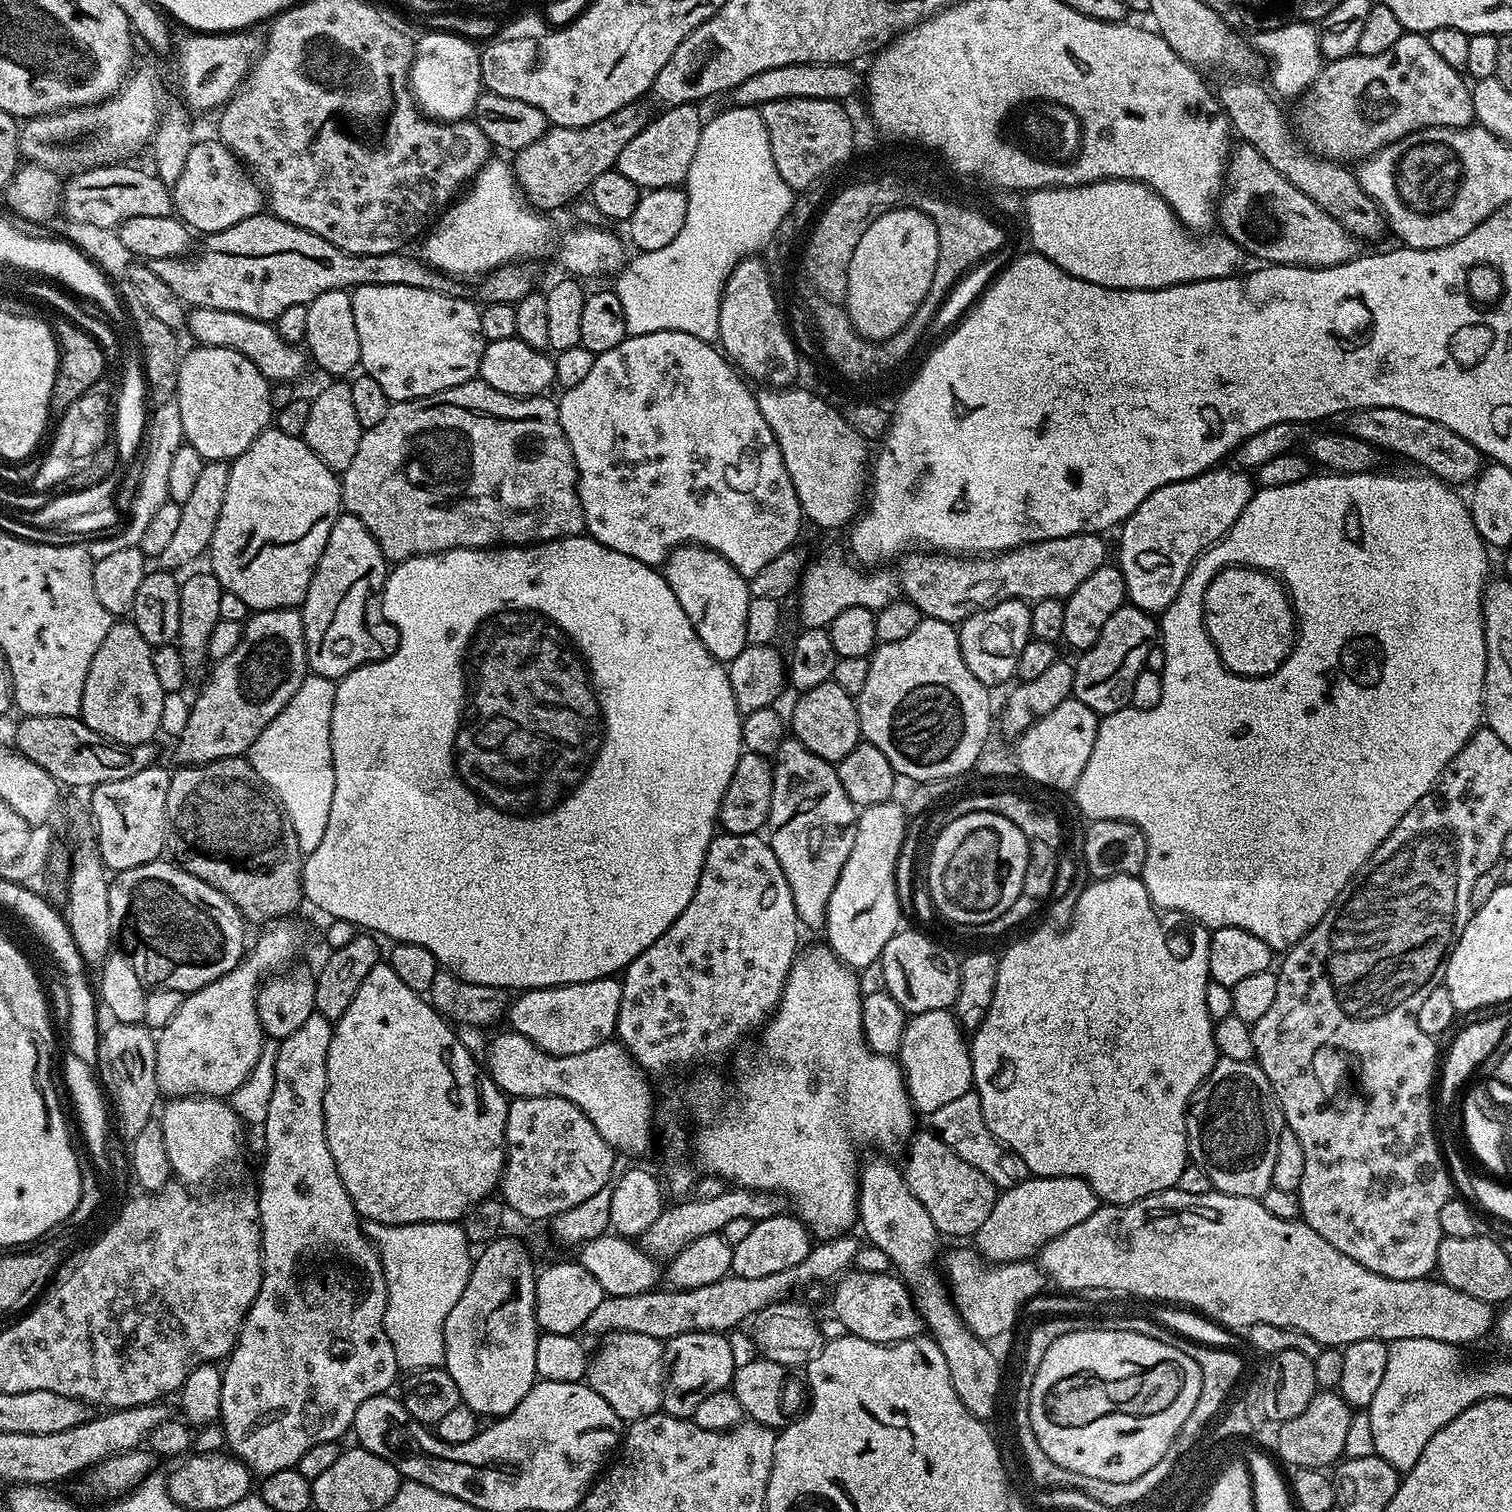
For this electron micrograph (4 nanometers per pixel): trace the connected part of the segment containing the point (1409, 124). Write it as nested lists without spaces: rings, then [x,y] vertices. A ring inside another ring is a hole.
[[[1405,32],[1390,50],[1382,54],[1353,54],[1325,63],[1317,74],[1316,81],[1299,97],[1297,104],[1300,105],[1296,108],[1294,128],[1299,139],[1317,156],[1337,162],[1372,156],[1378,149],[1401,140],[1403,136],[1420,128],[1466,128],[1474,120],[1469,81],[1462,75],[1461,69],[1450,66],[1450,62],[1445,62],[1434,51],[1427,35],[1418,32]]]

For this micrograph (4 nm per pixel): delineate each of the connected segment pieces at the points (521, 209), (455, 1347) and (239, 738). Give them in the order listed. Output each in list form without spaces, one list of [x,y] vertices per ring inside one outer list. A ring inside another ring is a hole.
[[[492,158],[482,165],[467,191],[440,213],[423,237],[424,245],[418,256],[429,268],[435,268],[445,277],[480,278],[506,264],[529,262],[546,255],[552,248],[552,235],[556,232],[548,216],[551,215],[528,203],[516,183],[513,165]]]
[[[509,1234],[501,1235],[499,1238],[492,1241],[491,1244],[483,1245],[484,1252],[475,1257],[472,1273],[466,1282],[466,1290],[462,1290],[462,1298],[458,1298],[458,1302],[454,1302],[454,1310],[450,1310],[450,1314],[444,1323],[444,1362],[443,1367],[458,1386],[458,1394],[466,1407],[474,1410],[477,1417],[499,1418],[510,1414],[524,1398],[527,1392],[532,1388],[538,1380],[536,1367],[534,1366],[534,1350],[536,1349],[536,1338],[538,1335],[538,1325],[536,1323],[536,1277],[538,1275],[538,1264],[532,1261],[530,1253],[524,1249],[524,1244],[520,1240],[515,1240]]]
[[[296,608],[252,612],[243,621],[243,626],[244,633],[238,646],[234,646],[234,651],[228,657],[215,661],[213,668],[216,669],[212,677],[205,682],[200,697],[193,702],[184,720],[180,741],[176,744],[176,756],[181,765],[209,764],[212,760],[244,756],[263,737],[265,730],[272,727],[274,718],[278,718],[288,708],[290,698],[298,694],[298,686],[302,686],[305,676],[309,675],[304,645],[304,617]]]

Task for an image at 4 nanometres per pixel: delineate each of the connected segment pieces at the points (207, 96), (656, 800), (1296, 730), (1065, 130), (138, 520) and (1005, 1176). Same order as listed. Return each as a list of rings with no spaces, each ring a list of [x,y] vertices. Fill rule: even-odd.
[[[251,32],[188,34],[178,46],[178,74],[182,92],[194,107],[223,107],[240,85],[247,81],[254,63],[254,54],[262,48],[261,37]]]
[[[587,534],[566,536],[562,540],[549,540],[546,544],[531,546],[504,546],[499,550],[491,548],[455,548],[449,552],[435,552],[429,556],[415,556],[409,560],[399,561],[389,571],[388,579],[382,589],[384,597],[380,600],[380,608],[384,616],[396,627],[400,635],[400,645],[396,653],[387,660],[381,658],[375,662],[363,664],[349,676],[343,677],[336,685],[334,698],[334,714],[332,715],[332,734],[330,755],[334,766],[334,802],[330,802],[330,820],[326,822],[326,834],[322,834],[322,842],[318,842],[318,850],[304,856],[304,869],[300,885],[304,888],[304,900],[312,903],[320,912],[325,912],[332,920],[345,920],[356,925],[357,929],[367,930],[381,937],[389,936],[389,941],[402,944],[426,946],[430,954],[434,954],[437,965],[441,969],[453,972],[455,976],[469,976],[471,983],[485,984],[491,988],[509,990],[527,990],[539,988],[557,988],[563,984],[578,982],[594,982],[598,978],[616,976],[623,973],[642,950],[646,950],[690,906],[690,898],[694,898],[694,890],[700,881],[704,869],[704,859],[712,837],[718,828],[720,803],[726,794],[726,786],[730,786],[730,778],[734,774],[734,766],[738,766],[738,758],[742,751],[740,725],[742,714],[734,702],[734,690],[730,690],[728,669],[721,661],[716,660],[702,646],[702,638],[694,630],[690,618],[686,618],[686,610],[678,602],[674,590],[668,584],[663,571],[651,564],[638,562],[638,558],[630,558],[626,554],[618,554],[618,550],[602,546]]]
[[[1373,470],[1373,471],[1371,471],[1371,472],[1333,472],[1333,471],[1329,471],[1329,472],[1328,472],[1328,473],[1327,473],[1327,474],[1320,474],[1320,475],[1324,475],[1324,476],[1315,476],[1315,474],[1309,474],[1309,475],[1307,475],[1307,476],[1305,476],[1305,477],[1304,477],[1304,479],[1302,479],[1302,480],[1299,480],[1299,481],[1298,481],[1298,482],[1290,482],[1290,486],[1274,486],[1274,487],[1273,487],[1273,488],[1260,488],[1260,489],[1259,489],[1259,490],[1256,490],[1256,491],[1253,491],[1253,494],[1252,494],[1252,497],[1251,497],[1251,498],[1250,498],[1250,502],[1249,502],[1249,503],[1248,503],[1248,505],[1247,505],[1247,506],[1246,506],[1246,510],[1242,510],[1242,514],[1238,514],[1238,522],[1234,522],[1234,526],[1230,526],[1230,530],[1229,530],[1229,531],[1228,531],[1228,533],[1226,533],[1226,534],[1225,534],[1225,536],[1223,536],[1223,537],[1222,537],[1222,539],[1221,539],[1221,540],[1220,540],[1220,541],[1219,541],[1219,542],[1217,542],[1217,544],[1214,544],[1214,545],[1212,545],[1212,547],[1210,547],[1210,548],[1207,548],[1207,549],[1206,549],[1206,551],[1205,551],[1205,552],[1203,552],[1203,553],[1202,553],[1202,554],[1201,554],[1201,555],[1200,555],[1200,557],[1198,557],[1198,558],[1197,558],[1197,559],[1196,559],[1196,565],[1195,565],[1195,566],[1193,566],[1193,567],[1192,567],[1192,569],[1191,569],[1191,570],[1190,570],[1190,574],[1186,574],[1186,582],[1182,582],[1182,586],[1181,586],[1181,587],[1180,587],[1180,589],[1179,589],[1179,590],[1178,590],[1178,594],[1174,594],[1174,602],[1170,602],[1170,606],[1166,606],[1166,607],[1165,607],[1165,608],[1164,608],[1164,611],[1163,611],[1163,612],[1161,612],[1161,613],[1159,613],[1159,616],[1158,616],[1158,644],[1159,644],[1159,645],[1160,645],[1160,646],[1161,646],[1161,647],[1163,647],[1163,648],[1164,648],[1164,650],[1165,650],[1165,668],[1164,668],[1164,671],[1163,671],[1163,672],[1161,672],[1161,673],[1160,673],[1160,677],[1161,677],[1161,678],[1162,678],[1162,702],[1158,702],[1158,706],[1154,706],[1154,710],[1146,710],[1146,711],[1145,711],[1145,712],[1140,712],[1140,711],[1139,711],[1139,710],[1138,710],[1138,709],[1136,709],[1136,708],[1133,708],[1133,707],[1131,707],[1131,706],[1129,706],[1129,707],[1126,707],[1126,708],[1123,708],[1123,709],[1122,709],[1122,710],[1118,710],[1118,711],[1117,711],[1117,712],[1115,712],[1115,713],[1114,713],[1114,714],[1110,714],[1110,715],[1109,715],[1109,716],[1106,716],[1106,717],[1103,717],[1103,719],[1101,719],[1101,722],[1100,722],[1100,725],[1099,725],[1099,726],[1098,726],[1098,734],[1097,734],[1097,735],[1096,735],[1096,737],[1095,737],[1095,738],[1094,738],[1094,750],[1090,750],[1090,762],[1086,762],[1086,770],[1082,770],[1082,778],[1078,778],[1078,782],[1077,782],[1077,783],[1076,783],[1076,787],[1075,787],[1075,789],[1074,789],[1074,792],[1075,792],[1075,795],[1076,795],[1076,794],[1078,794],[1078,795],[1080,795],[1080,797],[1078,797],[1078,798],[1077,798],[1077,800],[1076,800],[1076,804],[1077,804],[1077,806],[1078,806],[1078,807],[1080,807],[1080,812],[1081,812],[1081,814],[1082,814],[1082,815],[1084,815],[1084,816],[1085,816],[1085,818],[1086,818],[1086,819],[1085,819],[1085,821],[1088,821],[1088,822],[1091,822],[1091,821],[1093,821],[1093,820],[1125,820],[1125,821],[1126,821],[1126,822],[1130,822],[1130,823],[1131,823],[1131,824],[1133,824],[1133,825],[1134,825],[1134,826],[1138,826],[1138,827],[1139,827],[1139,828],[1140,828],[1140,832],[1141,832],[1141,834],[1143,834],[1143,835],[1144,835],[1144,837],[1145,837],[1145,838],[1146,838],[1146,862],[1145,862],[1145,863],[1144,863],[1144,871],[1143,871],[1143,873],[1142,873],[1142,879],[1143,879],[1143,882],[1144,882],[1144,885],[1145,885],[1145,886],[1146,886],[1146,890],[1147,890],[1147,891],[1148,891],[1148,893],[1149,893],[1149,894],[1150,894],[1150,898],[1151,898],[1151,899],[1152,899],[1152,903],[1153,903],[1153,904],[1155,904],[1155,905],[1156,905],[1156,907],[1157,907],[1157,908],[1159,908],[1159,909],[1161,909],[1161,910],[1167,910],[1167,908],[1169,908],[1169,909],[1168,909],[1168,910],[1167,910],[1167,911],[1168,911],[1168,912],[1169,912],[1169,913],[1172,913],[1172,914],[1183,914],[1183,915],[1185,915],[1185,916],[1187,916],[1187,917],[1188,917],[1188,919],[1190,919],[1190,920],[1194,920],[1194,921],[1196,921],[1196,923],[1198,923],[1198,924],[1203,924],[1203,925],[1204,925],[1204,927],[1205,927],[1205,928],[1207,928],[1207,929],[1209,929],[1209,930],[1215,930],[1215,929],[1217,929],[1217,928],[1237,928],[1237,929],[1238,929],[1238,930],[1250,930],[1250,934],[1255,934],[1255,935],[1256,935],[1256,937],[1257,937],[1257,938],[1262,938],[1262,942],[1266,942],[1266,946],[1270,946],[1270,947],[1271,947],[1271,948],[1272,948],[1272,949],[1274,949],[1274,950],[1284,950],[1284,949],[1287,949],[1287,948],[1288,948],[1288,947],[1289,947],[1289,945],[1294,945],[1294,944],[1297,944],[1297,943],[1298,943],[1298,942],[1299,942],[1299,940],[1301,940],[1301,939],[1302,939],[1302,937],[1304,937],[1304,935],[1305,935],[1305,934],[1307,934],[1307,932],[1308,932],[1308,931],[1309,931],[1309,930],[1310,930],[1310,929],[1311,929],[1311,928],[1312,928],[1312,927],[1313,927],[1313,926],[1315,926],[1315,924],[1317,924],[1317,923],[1318,923],[1318,922],[1319,922],[1319,921],[1320,921],[1320,920],[1321,920],[1321,919],[1322,919],[1322,917],[1323,917],[1323,916],[1324,916],[1324,915],[1325,915],[1325,914],[1326,914],[1326,910],[1330,910],[1330,906],[1331,906],[1331,905],[1332,905],[1332,903],[1333,903],[1333,902],[1334,902],[1334,898],[1338,898],[1338,894],[1339,894],[1339,893],[1340,893],[1340,891],[1342,891],[1342,890],[1343,890],[1343,888],[1344,888],[1344,887],[1346,887],[1346,885],[1348,885],[1348,884],[1349,884],[1349,882],[1350,882],[1350,881],[1352,881],[1352,879],[1353,879],[1353,878],[1354,878],[1354,874],[1355,874],[1355,873],[1356,873],[1356,871],[1357,871],[1357,870],[1359,870],[1359,869],[1360,869],[1360,868],[1361,868],[1361,866],[1363,866],[1363,864],[1365,864],[1365,862],[1366,862],[1366,861],[1368,861],[1368,859],[1369,859],[1369,858],[1370,858],[1370,854],[1374,854],[1374,850],[1378,850],[1378,846],[1382,846],[1382,842],[1386,842],[1386,838],[1387,838],[1387,837],[1388,837],[1388,835],[1390,835],[1390,834],[1391,834],[1391,832],[1392,832],[1392,831],[1393,831],[1393,830],[1394,830],[1394,826],[1398,826],[1398,822],[1402,822],[1402,818],[1406,818],[1406,810],[1410,810],[1410,809],[1411,809],[1411,808],[1413,808],[1413,807],[1414,807],[1414,805],[1416,805],[1416,803],[1418,803],[1418,802],[1419,802],[1419,800],[1420,800],[1420,799],[1422,799],[1422,797],[1423,797],[1423,796],[1424,796],[1424,795],[1425,795],[1425,794],[1427,794],[1427,793],[1428,793],[1428,792],[1429,792],[1429,791],[1430,791],[1430,789],[1432,789],[1432,788],[1435,788],[1435,787],[1436,787],[1436,781],[1437,781],[1437,780],[1439,780],[1439,779],[1440,779],[1440,775],[1442,775],[1442,774],[1443,774],[1443,772],[1444,772],[1444,768],[1445,768],[1445,766],[1447,766],[1447,764],[1448,764],[1448,763],[1450,763],[1450,762],[1451,762],[1451,761],[1452,761],[1452,759],[1453,759],[1453,758],[1454,758],[1454,754],[1458,754],[1458,750],[1462,750],[1462,746],[1466,746],[1466,742],[1467,742],[1467,741],[1468,741],[1468,740],[1469,740],[1469,739],[1470,739],[1470,738],[1471,738],[1471,736],[1473,736],[1473,735],[1474,735],[1474,734],[1475,734],[1475,732],[1476,732],[1476,730],[1477,730],[1477,728],[1479,728],[1479,727],[1481,727],[1481,724],[1482,724],[1482,721],[1483,721],[1483,720],[1484,720],[1484,679],[1485,679],[1485,678],[1486,678],[1486,634],[1485,634],[1485,633],[1484,633],[1484,590],[1485,590],[1485,587],[1486,587],[1486,581],[1487,581],[1487,580],[1488,580],[1488,579],[1489,579],[1489,576],[1488,576],[1488,555],[1490,555],[1490,549],[1489,549],[1489,547],[1488,547],[1488,545],[1487,545],[1487,544],[1485,544],[1485,542],[1484,542],[1484,539],[1482,539],[1482,538],[1481,538],[1481,537],[1480,537],[1480,535],[1479,535],[1479,534],[1478,534],[1478,530],[1477,530],[1477,529],[1476,529],[1476,527],[1475,527],[1475,526],[1474,526],[1474,518],[1473,518],[1473,517],[1472,517],[1472,512],[1471,512],[1471,511],[1470,511],[1470,509],[1468,509],[1468,506],[1467,506],[1467,503],[1466,503],[1466,500],[1465,500],[1465,497],[1464,497],[1464,496],[1463,496],[1463,495],[1462,495],[1462,496],[1461,496],[1461,497],[1460,497],[1460,496],[1459,496],[1459,494],[1458,494],[1458,493],[1456,493],[1456,492],[1459,492],[1459,491],[1457,491],[1457,489],[1456,489],[1456,488],[1455,488],[1455,487],[1452,487],[1452,486],[1449,486],[1449,485],[1447,485],[1447,484],[1445,484],[1445,483],[1444,483],[1444,481],[1443,481],[1443,480],[1439,480],[1439,478],[1437,478],[1437,476],[1433,476],[1433,475],[1431,475],[1431,474],[1420,474],[1420,475],[1424,475],[1424,476],[1391,476],[1391,474],[1390,474],[1390,473],[1388,473],[1388,472],[1380,472],[1380,471],[1381,471],[1381,470]],[[1228,550],[1234,550],[1234,552],[1236,552],[1236,554],[1238,554],[1238,556],[1240,556],[1240,558],[1242,558],[1242,560],[1244,560],[1244,564],[1246,564],[1246,566],[1248,566],[1248,568],[1250,568],[1250,570],[1252,570],[1252,572],[1254,572],[1254,574],[1260,574],[1260,576],[1266,576],[1266,578],[1268,578],[1268,580],[1272,580],[1272,582],[1274,582],[1274,584],[1276,584],[1276,586],[1278,586],[1278,588],[1280,588],[1280,590],[1282,590],[1282,598],[1284,598],[1284,600],[1286,600],[1286,602],[1288,602],[1288,612],[1290,612],[1290,622],[1292,622],[1292,634],[1290,634],[1290,644],[1288,644],[1288,650],[1286,650],[1286,654],[1284,654],[1284,658],[1282,658],[1282,660],[1280,660],[1280,662],[1278,662],[1278,664],[1276,664],[1276,666],[1274,666],[1274,668],[1272,668],[1272,670],[1268,670],[1268,672],[1260,672],[1260,674],[1228,674]]]
[[[1024,96],[1024,100],[1016,100],[1008,112],[1004,112],[1003,138],[1017,150],[1020,156],[1028,156],[1037,165],[1045,164],[1048,168],[1072,168],[1084,156],[1086,129],[1084,116],[1072,108],[1072,104],[1064,104],[1064,100],[1056,100],[1056,96]]]
[[[170,399],[165,404],[155,405],[147,417],[146,447],[142,452],[144,465],[140,468],[140,485],[137,486],[136,497],[132,500],[132,517],[129,518],[128,525],[117,536],[108,534],[103,538],[89,539],[86,547],[93,562],[115,554],[118,550],[135,548],[139,545],[142,534],[146,531],[146,525],[154,519],[154,513],[158,511],[158,506],[162,506],[169,499],[167,486],[169,485],[170,462],[173,461],[175,452],[184,443],[182,414],[178,410],[175,399]]]
[[[970,1091],[954,1098],[947,1106],[941,1106],[939,1110],[930,1113],[931,1131],[945,1143],[946,1146],[958,1154],[959,1158],[968,1162],[970,1166],[974,1166],[975,1170],[980,1170],[986,1178],[996,1184],[997,1189],[1003,1190],[1013,1188],[1018,1182],[1027,1180],[1030,1173],[1028,1167],[1012,1156],[1006,1155],[1006,1149],[1000,1143],[990,1130],[990,1126],[986,1126],[986,1118],[982,1114],[982,1102],[978,1098],[976,1091]]]

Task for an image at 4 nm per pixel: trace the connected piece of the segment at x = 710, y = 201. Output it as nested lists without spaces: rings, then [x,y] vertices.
[[[728,106],[725,112],[718,113],[713,120],[709,119],[705,123],[702,134],[698,138],[698,150],[694,150],[694,162],[690,162],[686,191],[688,194],[686,222],[682,222],[682,230],[678,230],[678,238],[674,238],[674,242],[670,242],[670,246],[662,246],[662,250],[637,251],[636,257],[633,260],[631,257],[615,277],[614,290],[618,294],[618,302],[622,302],[622,314],[626,314],[628,336],[641,336],[651,332],[681,332],[682,334],[694,334],[694,338],[702,338],[709,342],[719,341],[718,314],[720,313],[724,287],[730,278],[730,274],[742,261],[763,253],[770,242],[770,238],[774,238],[774,230],[778,230],[782,218],[790,215],[794,199],[794,189],[786,186],[786,182],[782,182],[782,174],[778,174],[778,166],[774,166],[774,154],[770,154],[770,138],[766,130],[766,122],[762,118],[759,107]]]

